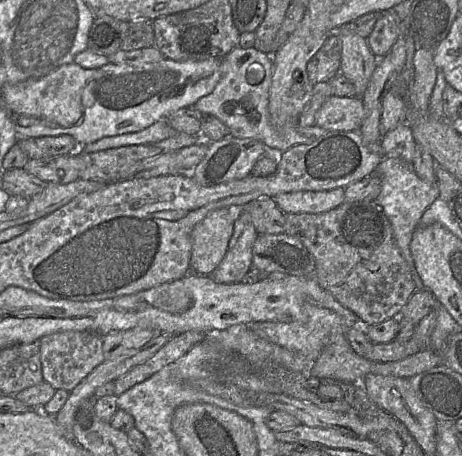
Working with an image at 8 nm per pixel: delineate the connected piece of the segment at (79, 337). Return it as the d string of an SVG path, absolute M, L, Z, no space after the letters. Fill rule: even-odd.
M55 332L41 338L39 342L43 379L55 390L61 389L71 392L105 360L102 348L103 336L94 332Z

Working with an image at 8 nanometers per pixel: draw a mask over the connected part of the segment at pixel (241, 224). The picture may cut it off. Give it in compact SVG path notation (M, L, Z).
M238 209L226 255L209 275L210 278L221 284L244 281L251 269L252 248L258 235L250 215Z

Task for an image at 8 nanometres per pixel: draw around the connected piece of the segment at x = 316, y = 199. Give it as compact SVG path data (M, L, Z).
M345 189L325 191L297 191L281 193L274 197L284 213L320 214L330 211L344 202Z

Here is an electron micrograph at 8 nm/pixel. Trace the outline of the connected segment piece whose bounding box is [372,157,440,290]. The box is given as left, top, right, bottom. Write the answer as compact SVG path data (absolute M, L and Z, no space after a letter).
M393 157L383 158L372 174L378 176L381 180L381 190L375 201L381 207L391 224L395 243L409 265L416 290L425 289L415 269L410 243L415 229L420 225L424 212L440 197L438 183L428 183L421 180L416 174L412 163Z

